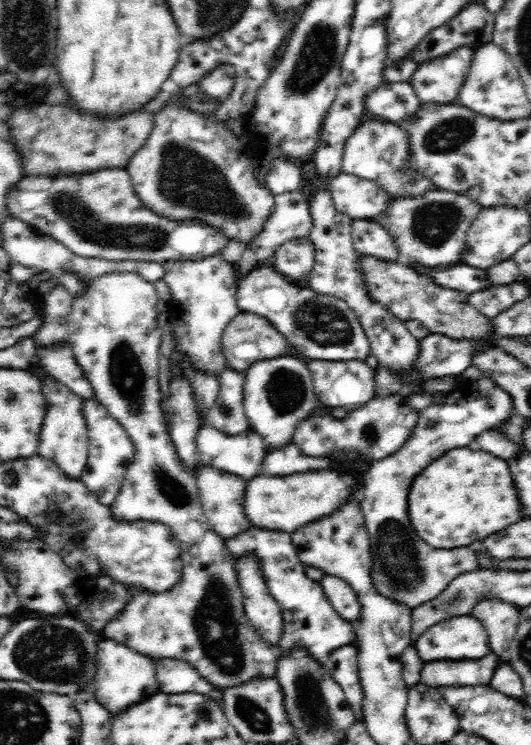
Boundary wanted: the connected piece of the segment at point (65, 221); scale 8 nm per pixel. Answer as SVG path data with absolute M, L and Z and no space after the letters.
M126 168L86 173L22 175L7 190L10 216L51 236L84 258L159 262L203 259L221 253L230 238L222 229L196 219L169 219L148 210L135 195Z

